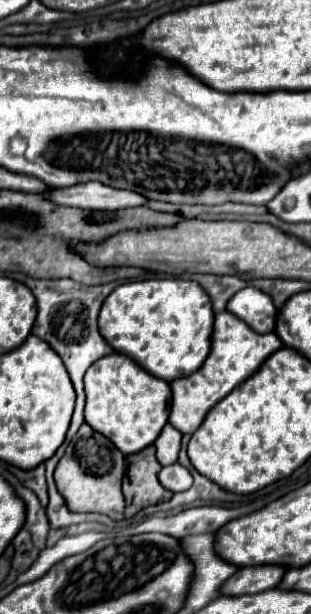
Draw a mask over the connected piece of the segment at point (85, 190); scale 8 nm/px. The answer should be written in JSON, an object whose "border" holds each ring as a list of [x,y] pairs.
{"border":[[[85,182],[71,188],[53,188],[51,192],[47,192],[45,198],[61,206],[77,206],[83,210],[111,210],[111,212],[147,204],[147,198],[139,196],[137,192],[115,190],[101,182]]]}

